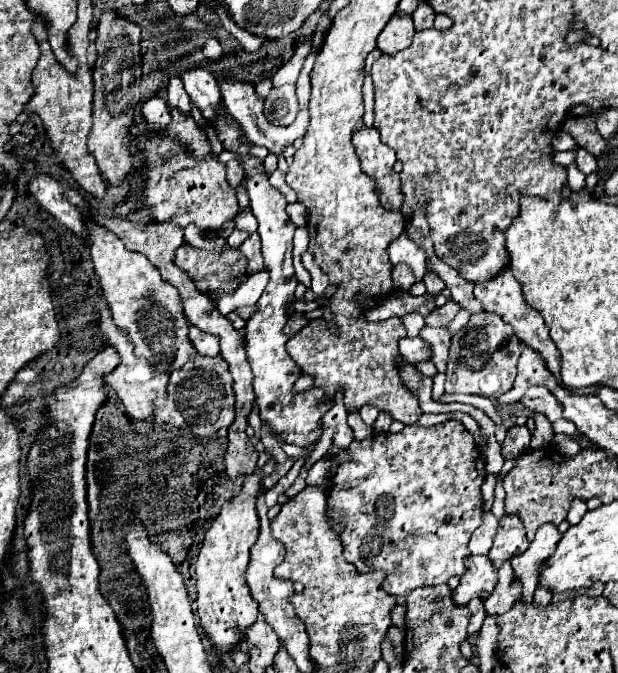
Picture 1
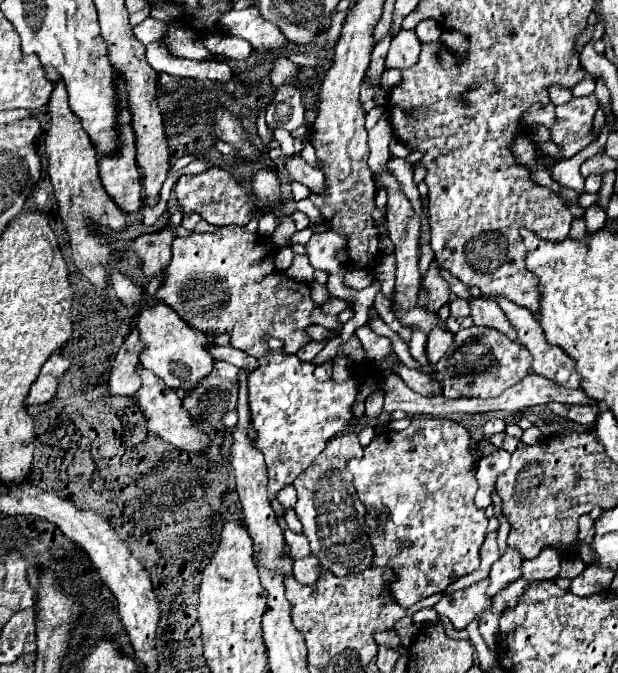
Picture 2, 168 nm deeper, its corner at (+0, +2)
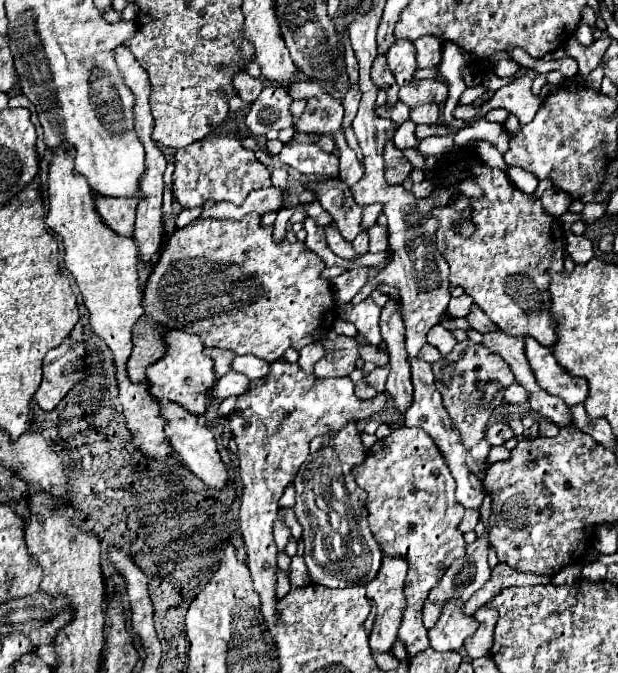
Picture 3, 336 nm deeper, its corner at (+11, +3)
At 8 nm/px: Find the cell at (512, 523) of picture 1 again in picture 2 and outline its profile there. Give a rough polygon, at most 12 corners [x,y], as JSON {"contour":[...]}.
{"contour":[[508,547],[492,565],[488,597],[520,577],[520,551]]}

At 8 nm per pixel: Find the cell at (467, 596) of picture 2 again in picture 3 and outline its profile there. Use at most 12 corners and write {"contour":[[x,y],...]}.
{"contour":[[449,604],[429,630],[431,648],[459,652],[477,620]]}

